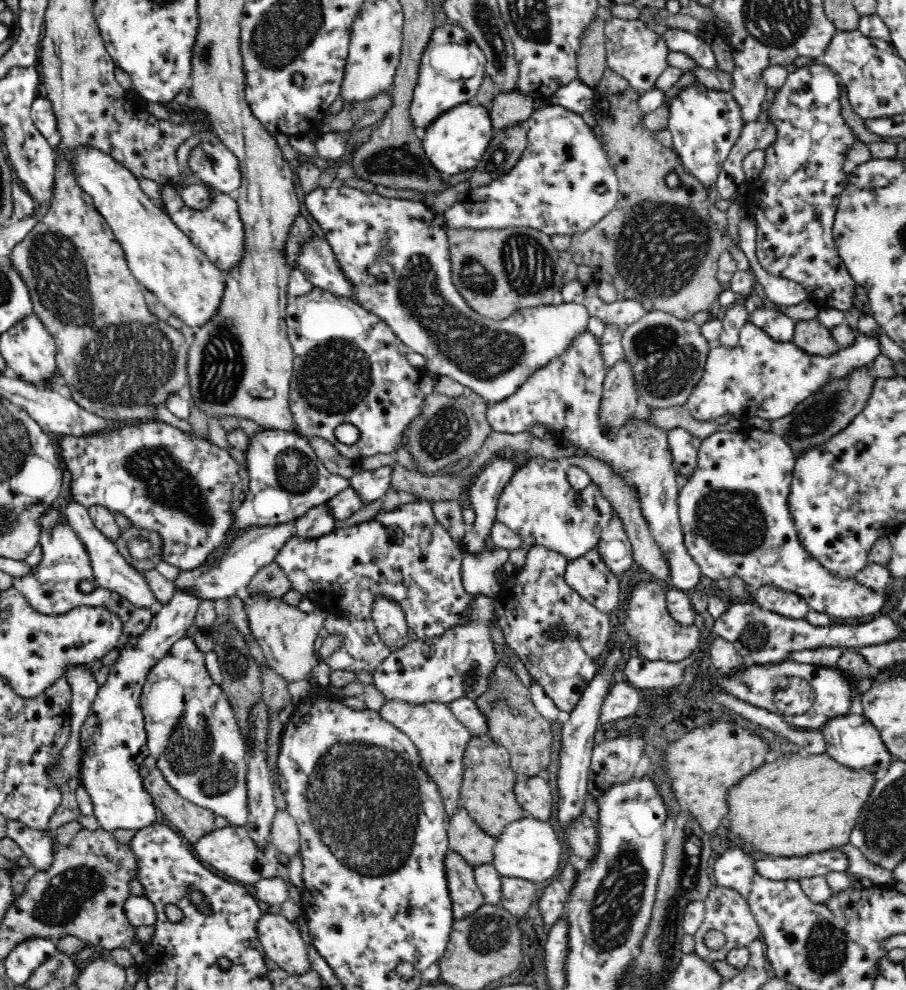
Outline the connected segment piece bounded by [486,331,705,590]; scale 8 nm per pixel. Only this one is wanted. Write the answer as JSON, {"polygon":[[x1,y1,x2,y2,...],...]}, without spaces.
{"polygon":[[591,332,580,334,562,358,550,362,530,378,512,396,497,403,488,404,486,419,492,431,504,434,527,432,535,423,554,431,554,439,571,442,585,450,590,457,607,462,629,484,637,488,643,515,648,521,654,541,669,565,668,581,671,588,690,590,705,586,702,570,690,556,684,544,684,533,679,521,679,495,676,471,672,453,668,449,667,432,661,428,651,428,647,422,637,424,638,417,645,417,648,408,641,412,630,424,618,430,603,430,599,426,598,408,602,396,604,378,607,375,601,354,601,345,596,343]]}

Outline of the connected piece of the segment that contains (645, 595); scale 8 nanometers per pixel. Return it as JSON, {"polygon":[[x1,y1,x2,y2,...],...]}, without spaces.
{"polygon":[[639,582,633,587,631,595,631,603,628,604,628,613,624,626,630,635,634,636,637,640,637,650,640,656,651,661,663,661,663,662,680,662,687,659,698,648,698,639,700,638,700,631,696,625,682,625,674,618,670,617,668,610,666,609,666,590,662,588,662,585,654,582]]}

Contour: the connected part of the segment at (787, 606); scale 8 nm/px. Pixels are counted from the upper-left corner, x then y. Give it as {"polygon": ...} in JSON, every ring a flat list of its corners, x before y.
{"polygon":[[764,585,755,590,754,602,764,610,776,613,789,619,805,619,811,611,805,598,777,586]]}

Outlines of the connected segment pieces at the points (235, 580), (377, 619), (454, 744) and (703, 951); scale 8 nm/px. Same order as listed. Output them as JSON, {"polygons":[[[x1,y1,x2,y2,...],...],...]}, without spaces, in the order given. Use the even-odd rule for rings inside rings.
{"polygons":[[[294,518,294,520,286,520,282,524,254,524,254,526,246,526,228,544,228,548,218,558,212,560,213,562,201,565,193,570,184,570,180,575,176,576,172,580,175,591,194,593,200,601,239,598,244,588,250,584,251,578,254,578,262,568,272,564,279,550,294,536,296,523,296,518]],[[378,597,373,602,371,618,378,631,378,637,390,652,399,651,413,639,402,607,392,599]],[[386,701,379,712,382,718,392,723,398,730,408,735,416,745,423,770,437,785,445,804,446,824,458,814,463,807,460,799,460,788,464,782,466,766,463,763,464,753,468,743,472,740,468,729,455,717,448,705,442,703,426,703,425,705,412,705,398,701]],[[717,884,710,889,707,897,703,901,705,908,705,920,700,928,693,934,695,940,695,949,693,952,706,961,725,960,727,954,734,948,747,947,750,942,756,940,760,934,760,927,756,918,750,911,747,900,730,888,721,887],[711,930,720,930,726,936,726,944,719,950,711,950,704,943,704,934]]]}

